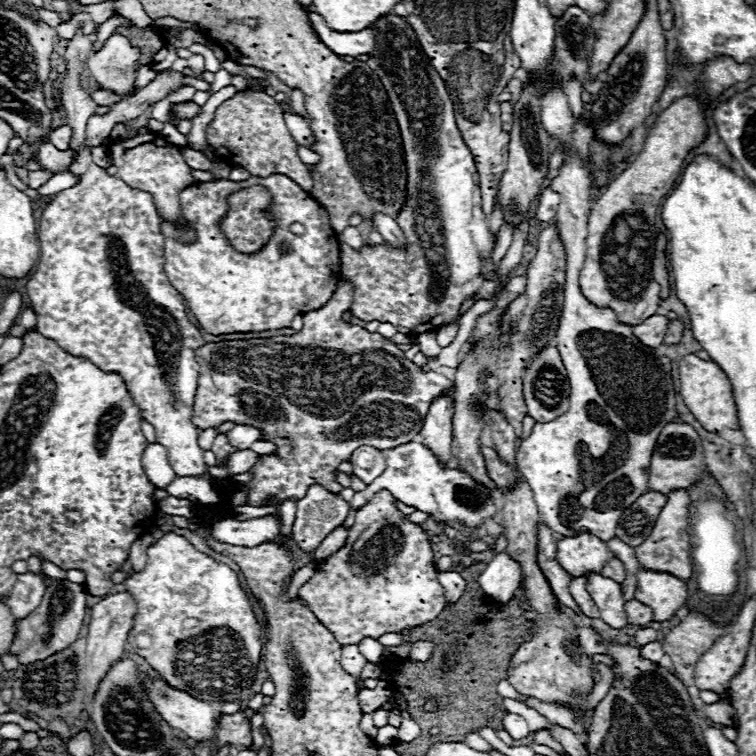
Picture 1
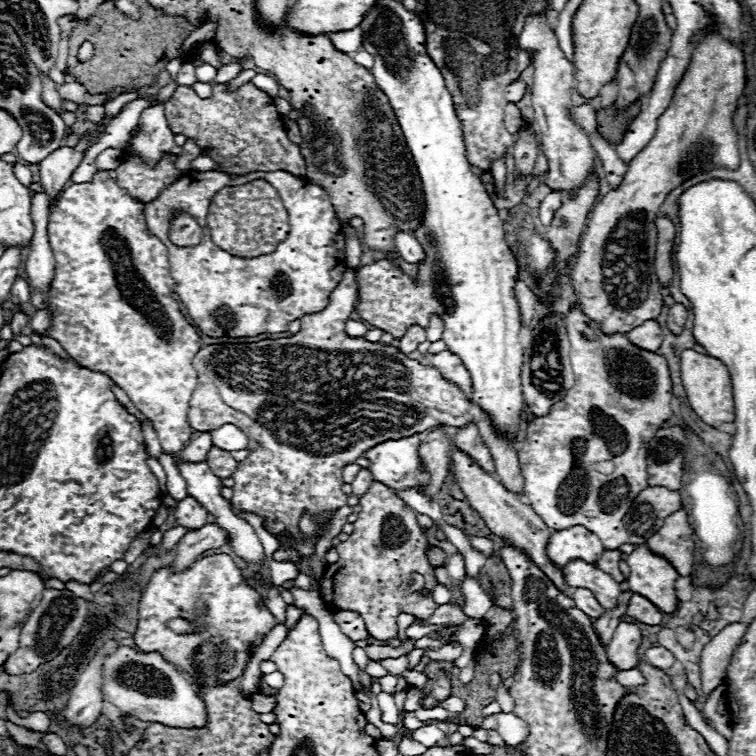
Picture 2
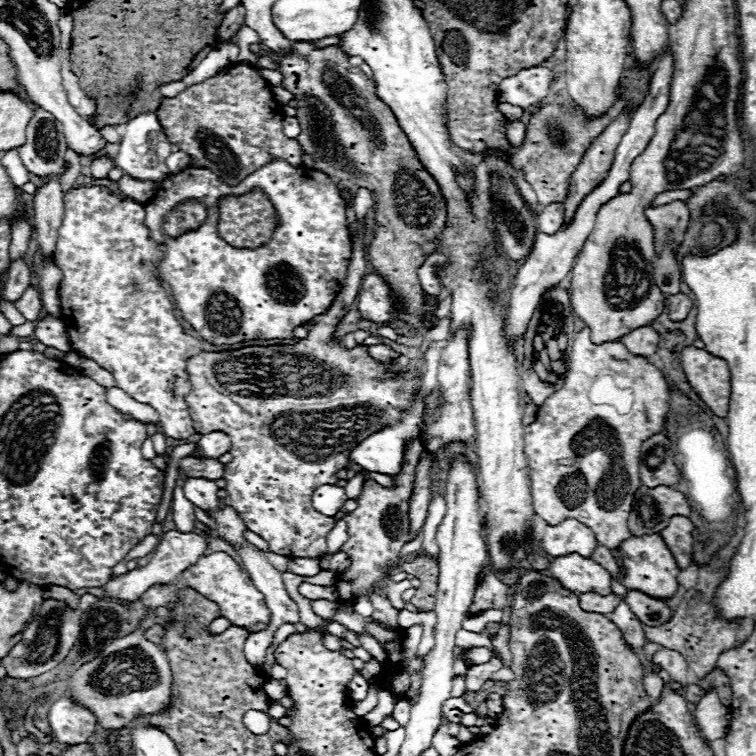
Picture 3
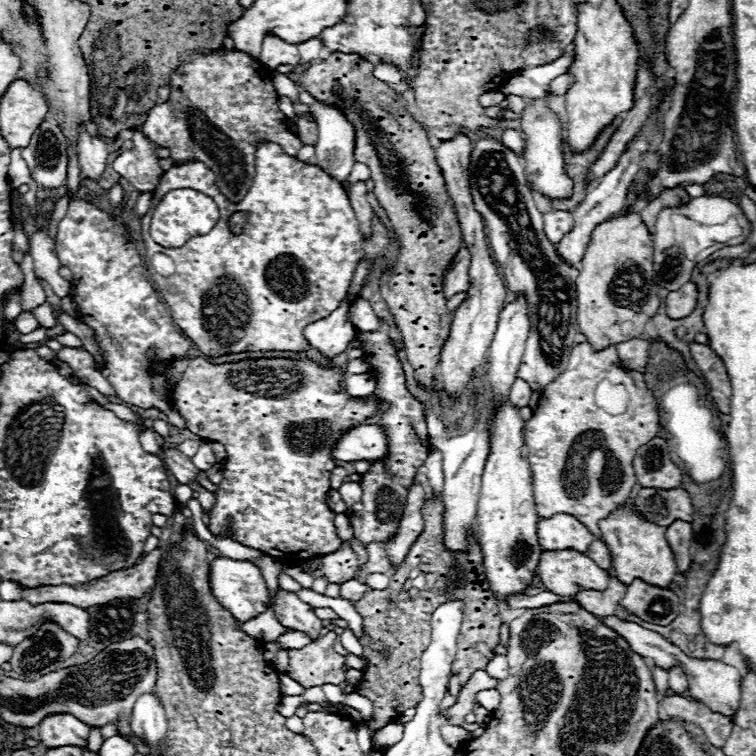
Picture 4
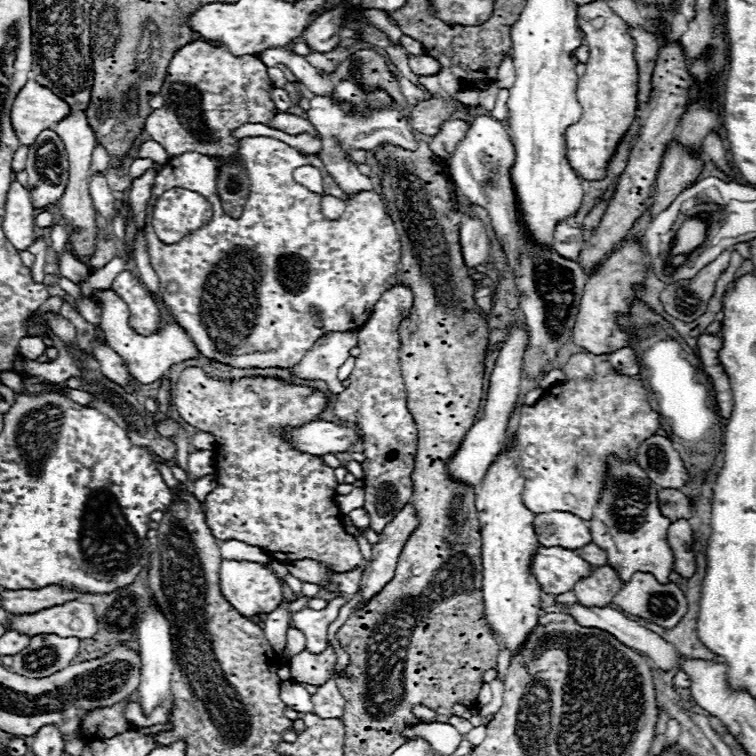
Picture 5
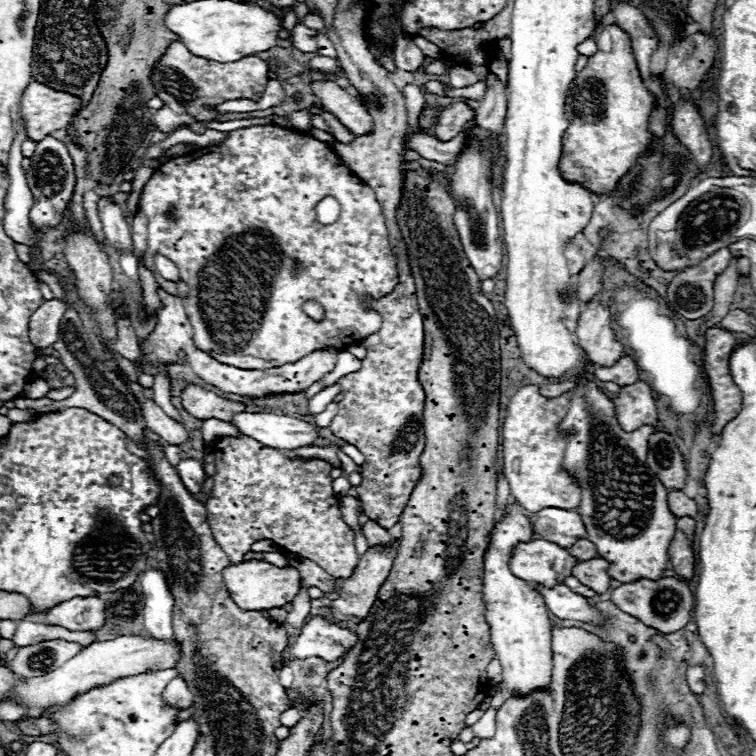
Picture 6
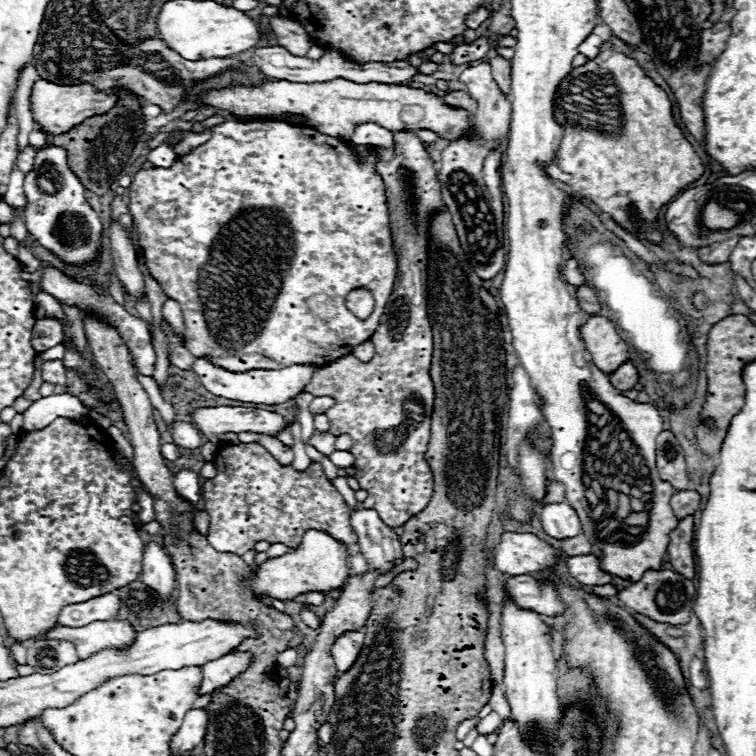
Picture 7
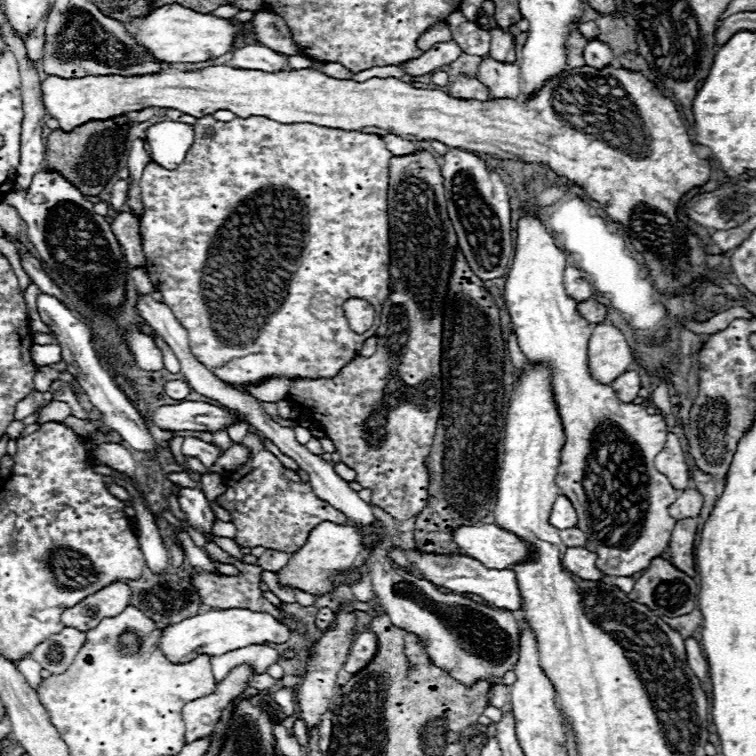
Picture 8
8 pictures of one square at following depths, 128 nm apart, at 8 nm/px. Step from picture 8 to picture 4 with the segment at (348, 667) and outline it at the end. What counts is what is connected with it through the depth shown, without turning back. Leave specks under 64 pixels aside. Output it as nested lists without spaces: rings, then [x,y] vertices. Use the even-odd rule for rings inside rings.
[[[348,580],[342,584],[342,598],[348,598],[348,600],[360,600],[364,596],[366,588],[364,584],[360,584],[358,580]],[[278,588],[270,606],[274,608],[274,614],[280,620],[280,624],[286,628],[306,632],[312,638],[316,638],[318,632],[322,630],[322,620],[316,618],[312,606],[304,604],[294,592],[286,592]]]

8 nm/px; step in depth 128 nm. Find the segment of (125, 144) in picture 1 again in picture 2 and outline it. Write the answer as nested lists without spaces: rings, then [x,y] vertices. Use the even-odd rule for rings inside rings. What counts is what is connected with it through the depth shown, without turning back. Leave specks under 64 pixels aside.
[[[124,154],[124,160],[116,168],[116,182],[138,200],[152,202],[164,188],[174,184],[184,174],[174,166],[176,158],[176,154],[164,154],[152,168],[140,156]],[[176,212],[170,222],[170,240],[176,246],[196,246],[204,238],[204,228],[198,226],[198,222],[186,214]]]

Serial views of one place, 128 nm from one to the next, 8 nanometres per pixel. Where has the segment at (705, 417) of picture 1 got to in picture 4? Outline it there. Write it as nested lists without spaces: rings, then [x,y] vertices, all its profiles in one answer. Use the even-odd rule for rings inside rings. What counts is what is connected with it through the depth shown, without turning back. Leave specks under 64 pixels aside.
[[[690,344],[690,356],[696,362],[696,366],[702,372],[702,378],[706,380],[708,388],[710,388],[710,396],[718,408],[718,412],[728,414],[730,412],[730,380],[726,374],[726,366],[724,362],[704,344]]]

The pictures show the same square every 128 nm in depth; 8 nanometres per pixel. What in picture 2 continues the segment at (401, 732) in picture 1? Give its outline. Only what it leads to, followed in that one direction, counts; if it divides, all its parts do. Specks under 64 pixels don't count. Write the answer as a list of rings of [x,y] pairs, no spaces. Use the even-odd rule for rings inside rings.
[[[430,724],[430,726],[422,726],[422,728],[412,730],[410,738],[416,740],[416,742],[422,742],[424,746],[432,746],[432,744],[440,744],[440,742],[446,744],[444,732],[440,732],[436,724]]]

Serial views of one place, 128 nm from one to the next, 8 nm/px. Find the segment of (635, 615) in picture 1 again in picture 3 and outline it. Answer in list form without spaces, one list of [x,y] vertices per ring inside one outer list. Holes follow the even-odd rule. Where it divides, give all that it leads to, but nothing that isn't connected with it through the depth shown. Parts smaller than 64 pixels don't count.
[[[628,590],[628,596],[624,602],[630,606],[630,610],[638,616],[642,624],[666,624],[670,620],[670,608],[664,600],[650,598],[644,592],[638,590]]]

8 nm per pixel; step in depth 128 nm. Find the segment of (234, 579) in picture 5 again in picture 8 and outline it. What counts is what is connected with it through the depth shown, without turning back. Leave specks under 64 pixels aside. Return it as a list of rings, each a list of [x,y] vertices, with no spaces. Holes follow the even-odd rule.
[[[322,522],[318,524],[306,544],[292,554],[292,558],[288,560],[288,564],[276,572],[278,576],[278,584],[280,586],[290,586],[292,590],[302,590],[314,596],[324,596],[330,594],[338,588],[336,582],[332,582],[332,578],[336,574],[348,574],[352,570],[356,570],[358,566],[364,564],[364,560],[368,558],[368,552],[362,542],[360,542],[360,534],[352,524],[344,524],[344,526],[336,526],[332,522]]]

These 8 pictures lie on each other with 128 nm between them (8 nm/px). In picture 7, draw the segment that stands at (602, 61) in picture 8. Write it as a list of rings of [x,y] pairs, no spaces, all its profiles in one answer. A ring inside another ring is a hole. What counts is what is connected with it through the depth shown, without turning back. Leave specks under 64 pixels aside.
[[[592,34],[592,36],[588,36],[588,40],[584,40],[584,42],[580,44],[578,52],[580,52],[580,54],[584,54],[586,58],[596,58],[596,56],[598,56],[598,50],[600,50],[600,46],[602,46],[602,40],[600,40],[600,36]]]

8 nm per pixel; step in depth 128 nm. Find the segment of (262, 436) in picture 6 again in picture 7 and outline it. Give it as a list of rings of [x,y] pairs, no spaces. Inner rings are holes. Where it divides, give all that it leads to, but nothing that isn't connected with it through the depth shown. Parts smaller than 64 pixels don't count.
[[[196,408],[192,416],[196,428],[200,428],[212,444],[222,444],[226,432],[254,432],[278,438],[278,434],[290,426],[282,414],[260,408]]]

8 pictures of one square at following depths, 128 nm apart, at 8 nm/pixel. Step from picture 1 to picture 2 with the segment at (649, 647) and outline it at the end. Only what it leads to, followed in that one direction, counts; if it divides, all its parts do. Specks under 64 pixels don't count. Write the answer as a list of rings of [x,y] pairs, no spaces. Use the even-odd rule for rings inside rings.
[[[664,646],[648,648],[648,650],[644,652],[644,658],[646,658],[652,666],[662,668],[662,670],[666,670],[666,668],[670,668],[670,666],[674,664],[674,656],[672,656],[672,652],[668,652]]]

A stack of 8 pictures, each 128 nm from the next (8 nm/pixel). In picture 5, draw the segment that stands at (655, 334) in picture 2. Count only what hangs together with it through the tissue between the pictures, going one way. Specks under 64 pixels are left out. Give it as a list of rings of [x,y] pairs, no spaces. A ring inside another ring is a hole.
[[[630,346],[612,352],[608,360],[610,360],[610,364],[612,364],[618,372],[622,372],[622,374],[628,374],[628,376],[640,374],[640,364],[638,364],[636,352],[634,352],[634,348],[630,348]]]

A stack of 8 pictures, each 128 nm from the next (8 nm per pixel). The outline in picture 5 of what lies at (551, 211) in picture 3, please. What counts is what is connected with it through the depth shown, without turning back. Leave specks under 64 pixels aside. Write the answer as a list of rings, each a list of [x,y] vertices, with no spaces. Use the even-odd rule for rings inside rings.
[[[558,222],[554,228],[554,242],[552,248],[556,252],[560,252],[560,256],[568,256],[568,258],[576,258],[582,250],[582,230],[570,226],[568,222]]]

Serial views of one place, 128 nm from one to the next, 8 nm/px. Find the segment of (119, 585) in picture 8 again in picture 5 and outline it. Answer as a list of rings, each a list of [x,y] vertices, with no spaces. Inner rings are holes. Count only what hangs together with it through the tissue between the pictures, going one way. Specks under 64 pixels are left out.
[[[72,600],[60,606],[44,608],[36,614],[10,614],[6,630],[16,630],[26,636],[52,632],[64,638],[76,636],[80,640],[86,640],[96,634],[98,624],[90,604]]]

